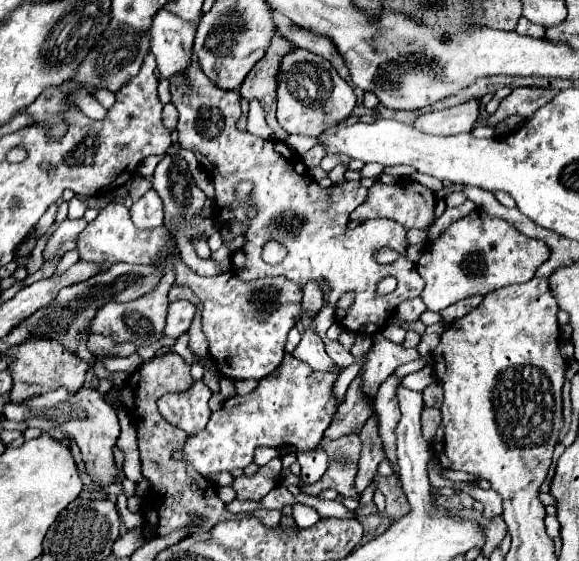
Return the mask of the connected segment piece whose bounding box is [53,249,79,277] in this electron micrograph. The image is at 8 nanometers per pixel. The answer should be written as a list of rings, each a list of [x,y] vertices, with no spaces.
[[[76,249],[70,250],[66,252],[62,258],[60,259],[53,277],[57,277],[62,275],[64,272],[66,272],[72,265],[74,265],[79,260],[79,254]]]

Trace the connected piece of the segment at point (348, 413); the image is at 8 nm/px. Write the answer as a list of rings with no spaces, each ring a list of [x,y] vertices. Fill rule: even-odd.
[[[356,377],[346,391],[344,403],[338,407],[334,425],[326,429],[324,439],[336,441],[346,435],[358,435],[370,415],[372,415],[372,403],[366,397],[362,397],[362,391],[358,389],[358,377]]]

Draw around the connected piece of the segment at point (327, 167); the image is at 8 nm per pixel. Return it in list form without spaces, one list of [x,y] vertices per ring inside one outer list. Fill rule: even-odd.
[[[326,155],[320,163],[324,171],[332,171],[336,165],[348,165],[348,157],[346,155]]]

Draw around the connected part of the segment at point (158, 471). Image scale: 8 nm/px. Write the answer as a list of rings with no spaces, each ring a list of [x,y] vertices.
[[[166,353],[162,357],[156,357],[152,361],[146,361],[134,375],[130,375],[130,379],[126,381],[126,385],[120,389],[120,403],[116,405],[114,399],[110,399],[110,395],[106,395],[106,401],[112,403],[114,407],[126,407],[132,411],[132,415],[136,417],[136,431],[140,437],[140,461],[142,461],[142,473],[144,477],[152,483],[154,495],[144,495],[144,515],[152,515],[152,507],[156,509],[156,535],[166,537],[172,531],[178,529],[188,529],[188,535],[194,535],[198,531],[210,531],[216,523],[220,521],[228,521],[228,519],[244,519],[244,517],[256,517],[260,519],[268,529],[278,529],[280,523],[280,511],[270,511],[270,509],[258,509],[252,513],[238,513],[232,515],[230,511],[226,511],[224,501],[218,497],[214,485],[204,479],[198,477],[198,473],[194,473],[190,467],[186,467],[184,463],[178,463],[172,459],[172,449],[178,449],[182,445],[182,441],[186,439],[186,433],[174,425],[170,425],[168,421],[162,419],[162,415],[156,409],[156,401],[172,391],[180,391],[180,389],[190,389],[190,385],[194,383],[192,375],[190,375],[190,365],[178,355],[178,353]]]

